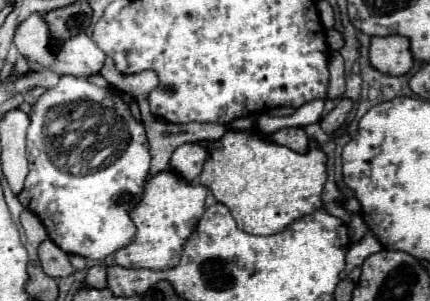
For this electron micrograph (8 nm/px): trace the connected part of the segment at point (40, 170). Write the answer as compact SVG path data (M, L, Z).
M61 76L59 84L47 90L33 106L31 126L27 132L27 160L29 174L17 200L39 216L45 224L49 238L65 252L77 254L89 260L103 260L117 248L123 248L133 240L135 228L129 220L127 204L117 204L123 192L129 192L135 200L143 192L143 184L149 176L149 146L145 140L145 128L131 116L129 106L107 90L75 76Z

